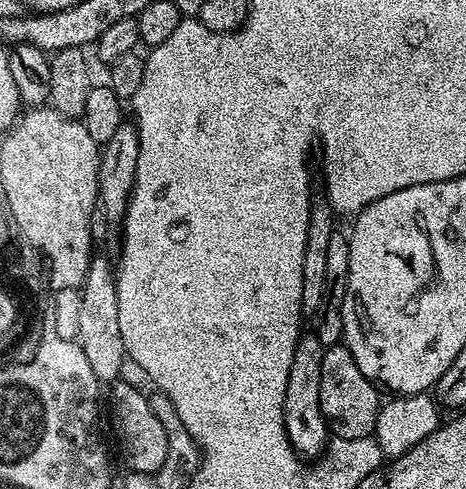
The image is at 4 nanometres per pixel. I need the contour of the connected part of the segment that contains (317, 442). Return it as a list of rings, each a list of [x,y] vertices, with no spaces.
[[[313,333],[300,334],[295,341],[293,361],[289,365],[289,385],[285,385],[283,398],[283,416],[285,433],[291,442],[291,448],[300,457],[318,457],[329,446],[327,422],[321,413],[321,361],[324,345]]]

